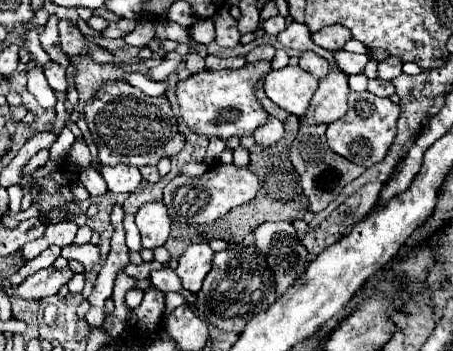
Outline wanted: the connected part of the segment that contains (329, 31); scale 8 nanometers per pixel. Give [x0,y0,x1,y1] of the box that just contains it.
[312,25,352,51]

